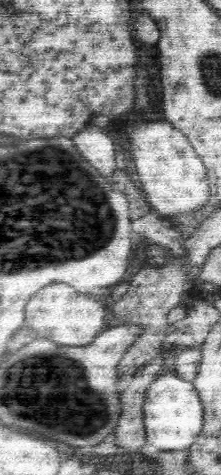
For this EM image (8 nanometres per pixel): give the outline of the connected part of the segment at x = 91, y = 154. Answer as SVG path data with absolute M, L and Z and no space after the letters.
M88 125L73 136L78 152L104 176L110 176L117 168L114 156L114 140L99 127Z

